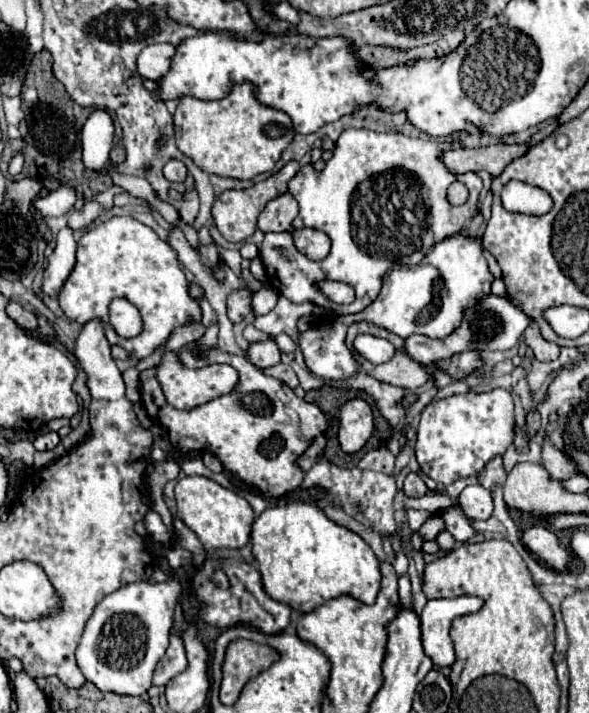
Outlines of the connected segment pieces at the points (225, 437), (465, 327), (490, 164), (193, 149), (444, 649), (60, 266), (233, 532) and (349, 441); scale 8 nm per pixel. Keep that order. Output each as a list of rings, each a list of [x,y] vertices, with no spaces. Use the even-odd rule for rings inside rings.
[[[185,325],[173,331],[173,341],[177,341],[177,357],[183,367],[201,369],[213,363],[227,363],[239,373],[239,381],[231,393],[225,393],[219,399],[211,399],[189,411],[181,411],[167,403],[157,379],[157,367],[141,371],[141,403],[149,415],[161,421],[161,425],[167,429],[171,445],[181,451],[215,453],[225,469],[235,473],[245,483],[261,489],[265,497],[281,497],[297,489],[303,479],[303,471],[297,467],[297,457],[307,449],[311,441],[311,423],[305,423],[303,419],[299,427],[291,423],[291,417],[285,413],[285,405],[277,397],[281,381],[267,377],[245,357],[229,355],[221,349],[211,349],[207,357],[193,355],[189,343],[189,327]]]
[[[485,293],[475,301],[475,305],[471,305],[471,307],[467,307],[467,311],[463,311],[463,319],[451,335],[447,335],[443,339],[411,335],[405,339],[405,349],[415,361],[419,361],[423,365],[433,365],[437,361],[451,359],[453,355],[459,355],[465,351],[507,351],[519,343],[519,339],[523,337],[523,331],[529,327],[529,323],[531,323],[529,317],[521,309],[513,307],[513,303],[509,303],[507,297]]]
[[[495,143],[491,147],[481,149],[453,149],[443,153],[441,161],[455,175],[463,175],[467,171],[477,173],[479,169],[485,169],[491,173],[491,177],[499,177],[503,169],[515,159],[519,159],[525,151],[527,145]]]
[[[237,83],[229,95],[215,101],[185,95],[179,99],[173,119],[177,147],[187,157],[211,175],[235,179],[253,179],[271,171],[297,133],[287,113],[257,101],[257,87],[253,83]]]
[[[455,597],[455,599],[431,599],[421,611],[421,635],[425,653],[433,659],[435,667],[449,667],[455,659],[449,627],[455,617],[477,613],[483,607],[477,597]]]
[[[63,229],[57,235],[57,249],[51,253],[49,267],[45,269],[41,291],[49,297],[57,297],[59,289],[63,287],[65,279],[69,277],[73,265],[75,265],[75,239],[71,229]],[[65,235],[65,237],[61,237]]]
[[[187,475],[175,485],[175,501],[177,501],[177,517],[199,537],[207,551],[213,549],[241,549],[251,537],[251,525],[255,521],[253,507],[235,491],[221,487],[219,483],[201,477]]]
[[[363,399],[347,401],[339,411],[339,443],[345,453],[359,451],[373,433],[373,413]]]

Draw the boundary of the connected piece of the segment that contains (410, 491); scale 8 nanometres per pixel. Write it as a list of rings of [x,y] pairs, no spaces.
[[[409,473],[403,481],[403,493],[407,497],[421,497],[427,493],[427,485],[423,483],[423,479],[417,473]]]

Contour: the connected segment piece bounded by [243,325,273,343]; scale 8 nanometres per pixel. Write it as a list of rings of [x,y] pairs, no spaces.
[[[247,325],[247,329],[245,329],[245,339],[249,341],[249,343],[259,343],[259,341],[267,341],[267,339],[273,339],[273,335],[269,335],[269,333],[263,333],[263,331],[259,331],[259,329],[255,329],[253,325]]]

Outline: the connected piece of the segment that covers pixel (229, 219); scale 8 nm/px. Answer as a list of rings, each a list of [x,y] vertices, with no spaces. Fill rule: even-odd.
[[[289,161],[279,173],[271,175],[269,179],[265,181],[259,181],[247,189],[229,189],[225,193],[221,193],[215,203],[213,203],[213,221],[215,221],[215,227],[219,229],[219,233],[231,241],[231,243],[243,243],[245,239],[249,239],[255,229],[257,229],[257,217],[259,213],[263,211],[263,207],[267,205],[267,201],[271,201],[273,197],[281,195],[287,191],[287,181],[299,171],[299,163],[297,161]]]

